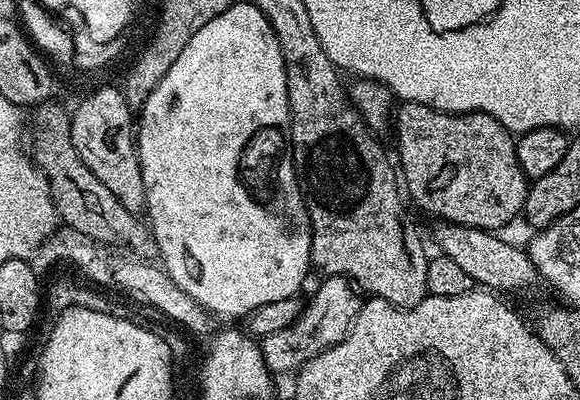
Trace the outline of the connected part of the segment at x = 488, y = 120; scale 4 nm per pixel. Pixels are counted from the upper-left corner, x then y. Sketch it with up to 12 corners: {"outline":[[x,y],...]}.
{"outline":[[392,114],[400,178],[434,220],[523,213],[515,139],[487,114]]}

